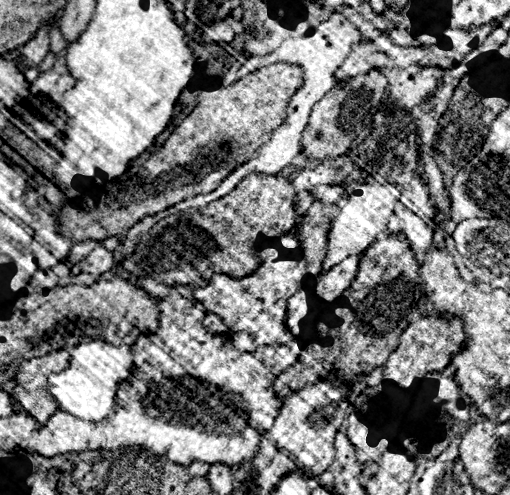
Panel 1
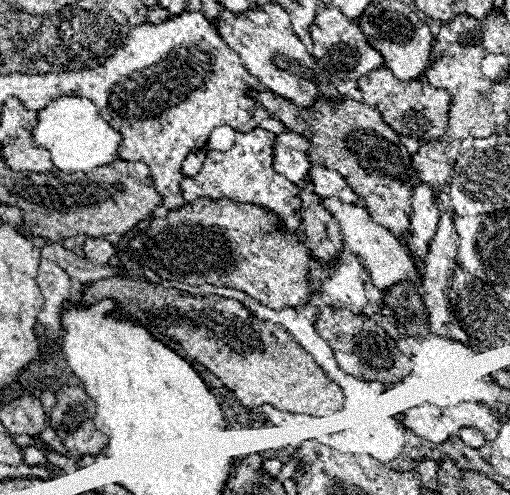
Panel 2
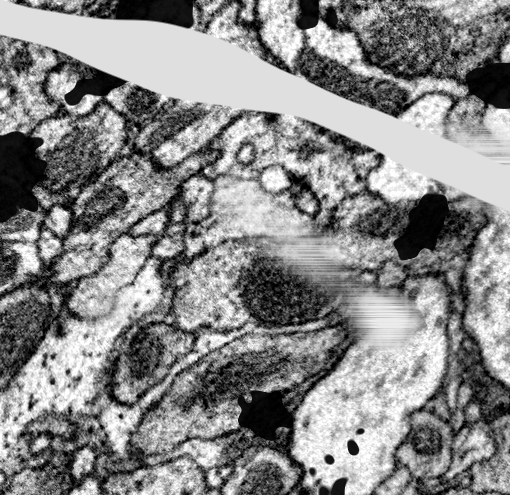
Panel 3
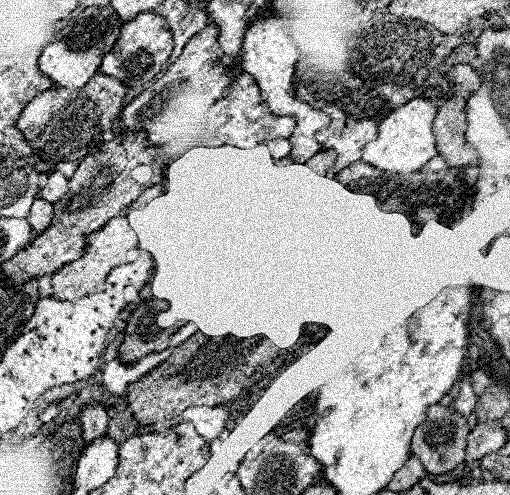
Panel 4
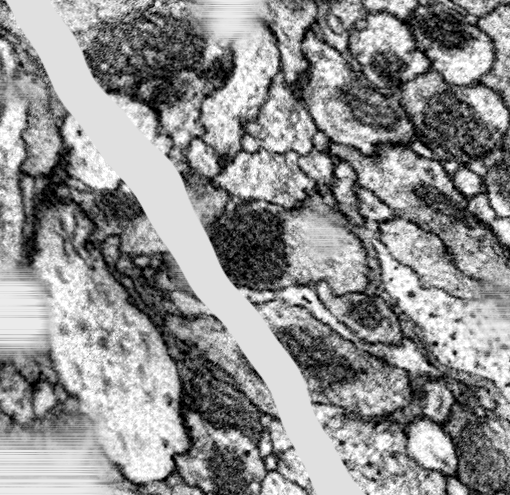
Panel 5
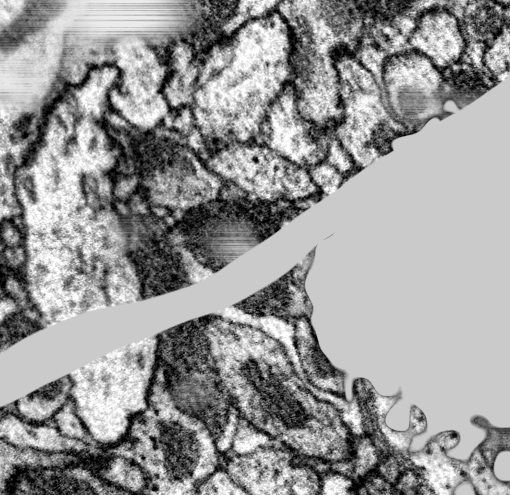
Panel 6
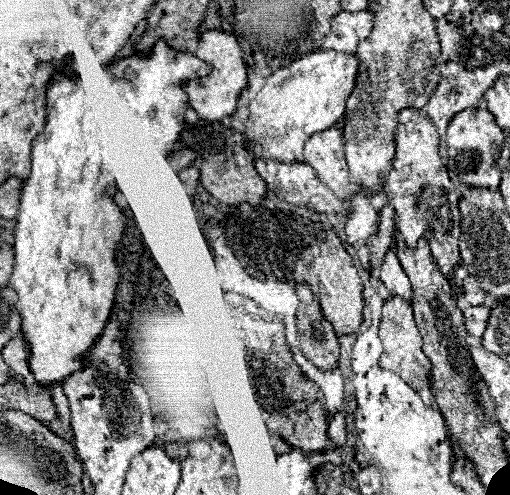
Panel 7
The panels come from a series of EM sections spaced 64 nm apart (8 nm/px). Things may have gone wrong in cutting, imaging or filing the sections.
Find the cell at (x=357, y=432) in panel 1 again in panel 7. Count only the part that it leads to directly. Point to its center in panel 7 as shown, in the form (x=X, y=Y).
(x=475, y=143)

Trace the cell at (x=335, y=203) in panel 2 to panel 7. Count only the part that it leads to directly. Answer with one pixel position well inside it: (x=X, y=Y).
(x=401, y=341)

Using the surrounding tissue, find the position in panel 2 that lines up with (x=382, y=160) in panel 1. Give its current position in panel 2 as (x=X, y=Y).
(x=397, y=302)

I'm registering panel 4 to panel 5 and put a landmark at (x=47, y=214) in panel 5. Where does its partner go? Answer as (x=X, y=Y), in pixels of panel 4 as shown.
(x=449, y=201)

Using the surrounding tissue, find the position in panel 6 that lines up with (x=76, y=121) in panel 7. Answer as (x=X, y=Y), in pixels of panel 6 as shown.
(x=53, y=146)

